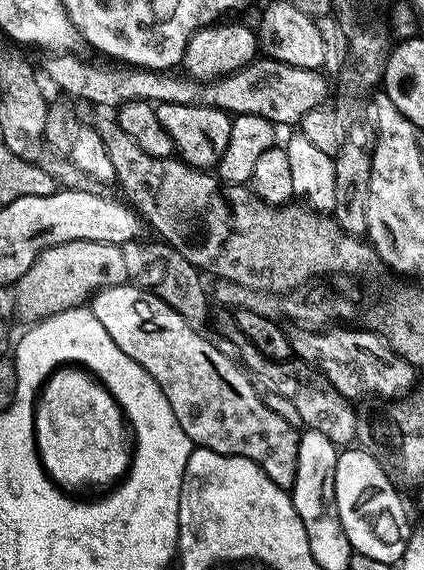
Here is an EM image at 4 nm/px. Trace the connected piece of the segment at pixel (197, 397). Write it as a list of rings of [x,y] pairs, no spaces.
[[[135,285],[108,287],[102,292],[99,292],[92,301],[92,310],[96,321],[100,321],[100,325],[104,325],[104,329],[108,329],[108,337],[112,337],[112,341],[116,341],[116,345],[120,345],[121,351],[128,353],[128,357],[132,357],[132,361],[136,361],[136,365],[143,367],[143,369],[154,378],[156,385],[160,385],[164,397],[168,397],[168,405],[172,405],[172,413],[176,413],[176,421],[180,421],[180,429],[184,429],[184,433],[188,433],[191,444],[193,444],[195,448],[216,455],[244,457],[248,461],[260,465],[260,469],[277,485],[277,487],[284,487],[287,489],[293,488],[294,482],[296,481],[296,469],[298,468],[299,428],[295,426],[293,422],[290,424],[280,412],[273,411],[273,409],[258,396],[259,388],[252,382],[251,376],[247,374],[235,360],[234,364],[216,344],[209,343],[209,341],[201,335],[203,332],[199,330],[199,328],[193,327],[188,321],[184,321],[184,317],[180,317],[180,313],[176,313],[176,309],[169,307],[160,297]]]

